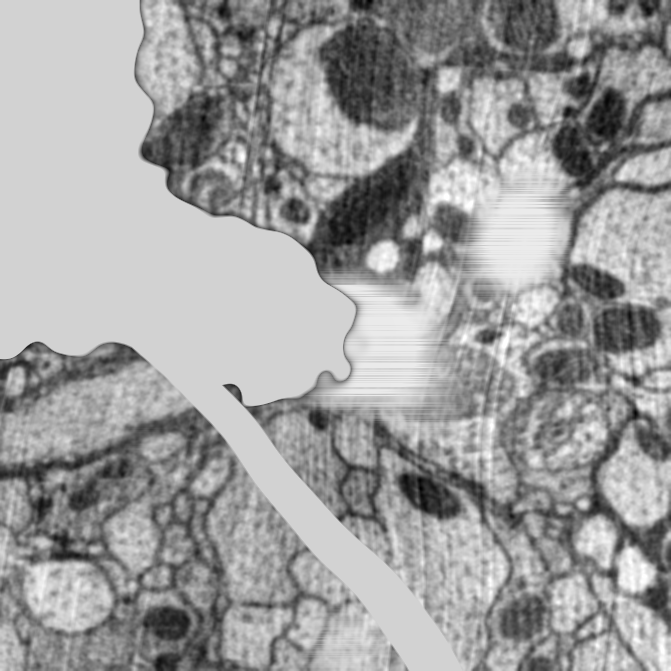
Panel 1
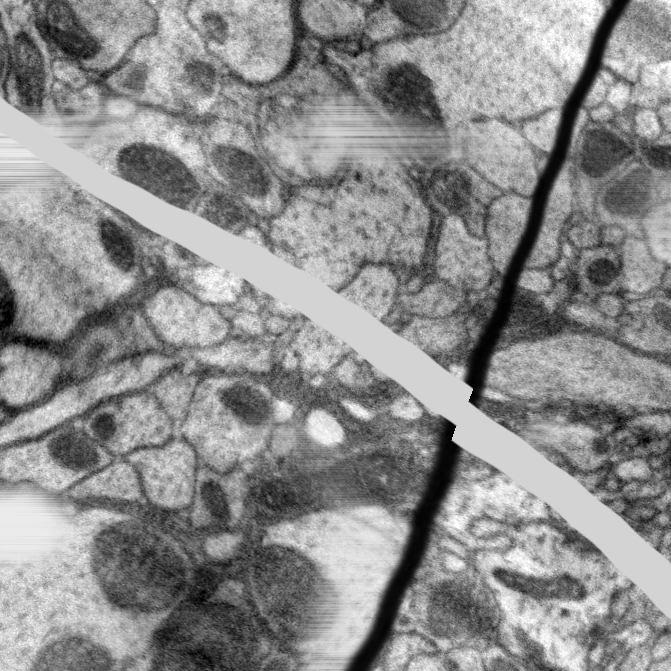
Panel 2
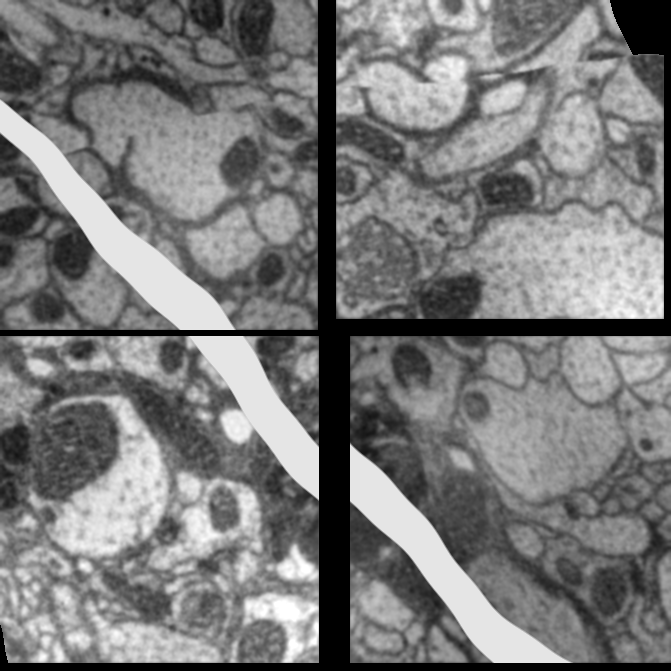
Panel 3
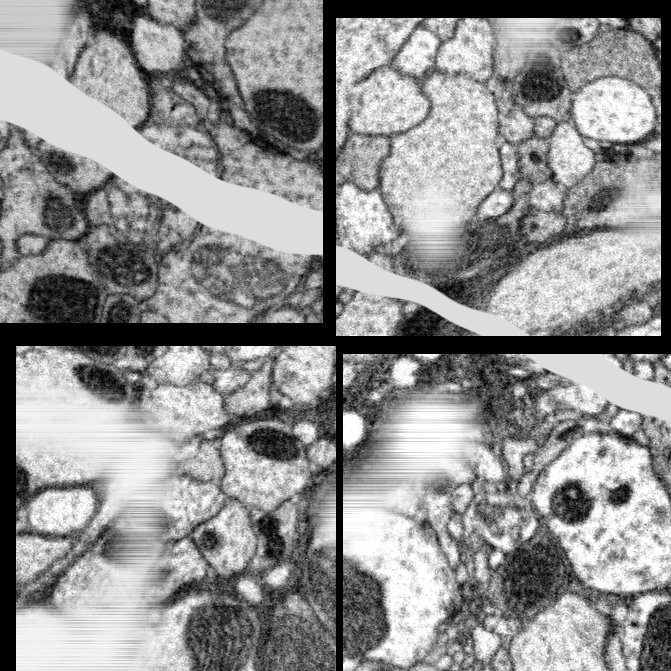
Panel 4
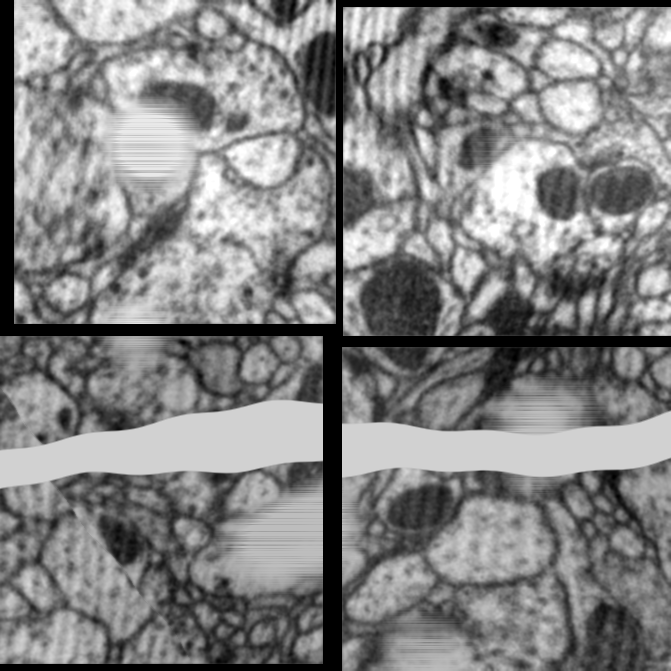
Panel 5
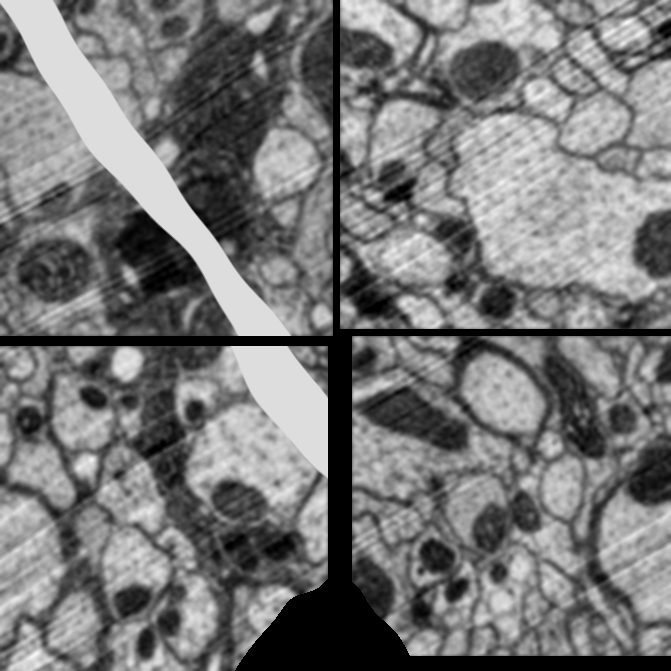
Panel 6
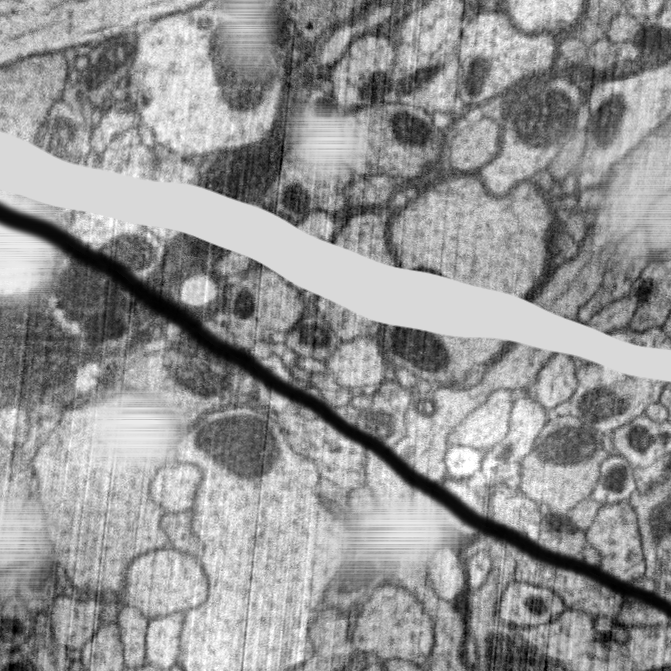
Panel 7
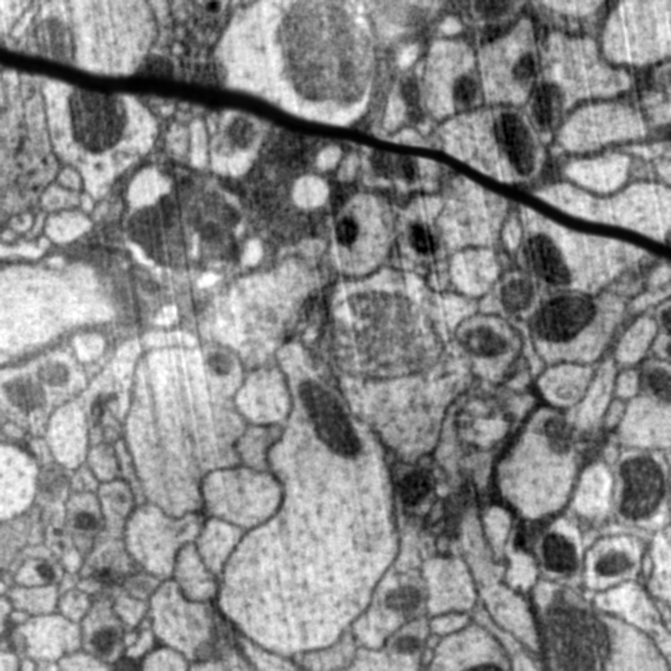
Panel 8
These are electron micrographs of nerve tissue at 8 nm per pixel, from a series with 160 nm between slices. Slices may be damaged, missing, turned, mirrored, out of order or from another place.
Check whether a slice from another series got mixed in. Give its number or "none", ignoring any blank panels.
5

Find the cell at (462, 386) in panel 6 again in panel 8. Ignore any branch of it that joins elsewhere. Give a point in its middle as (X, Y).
(536, 478)

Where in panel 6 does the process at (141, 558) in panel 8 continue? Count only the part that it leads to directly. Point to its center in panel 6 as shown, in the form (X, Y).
(629, 34)

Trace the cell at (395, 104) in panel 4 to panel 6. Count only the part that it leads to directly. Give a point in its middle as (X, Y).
(599, 120)

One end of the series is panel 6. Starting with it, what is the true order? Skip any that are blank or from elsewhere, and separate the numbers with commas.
6, 7, 3, 8, 1, 4, 2

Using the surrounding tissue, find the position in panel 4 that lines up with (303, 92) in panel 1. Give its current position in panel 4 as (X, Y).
(423, 616)

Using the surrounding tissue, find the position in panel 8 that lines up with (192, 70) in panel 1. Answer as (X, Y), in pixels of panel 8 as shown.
(154, 41)

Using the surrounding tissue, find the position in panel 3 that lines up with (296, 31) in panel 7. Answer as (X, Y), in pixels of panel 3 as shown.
(10, 415)

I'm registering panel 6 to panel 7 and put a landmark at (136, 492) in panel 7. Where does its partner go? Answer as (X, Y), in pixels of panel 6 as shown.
(661, 150)

